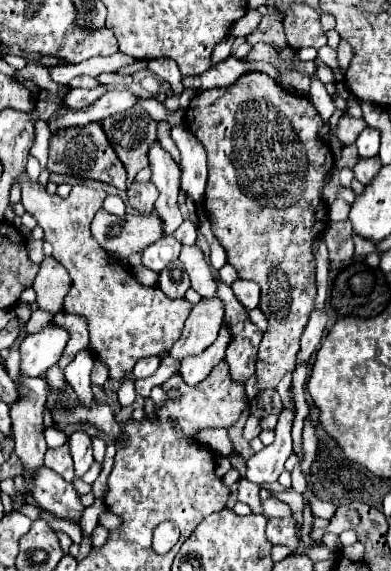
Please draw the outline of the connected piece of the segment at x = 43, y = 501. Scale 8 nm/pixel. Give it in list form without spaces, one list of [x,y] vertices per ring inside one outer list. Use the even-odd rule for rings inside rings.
[[[47,467],[37,471],[37,479],[33,481],[33,497],[39,507],[51,511],[59,519],[79,523],[83,517],[85,507],[81,505],[81,495],[73,483],[67,483],[61,475],[49,471]]]

